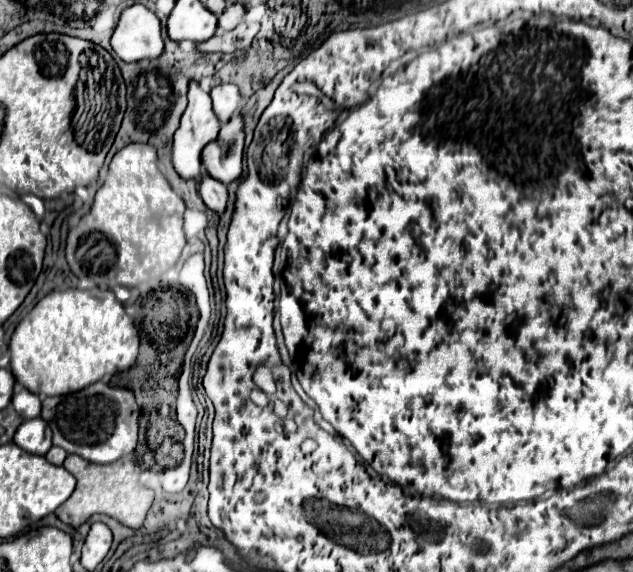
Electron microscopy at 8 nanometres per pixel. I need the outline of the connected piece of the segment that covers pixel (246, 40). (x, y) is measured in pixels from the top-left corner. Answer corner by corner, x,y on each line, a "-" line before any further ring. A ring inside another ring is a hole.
242,22
238,28
222,34
222,36
212,36
210,40
198,44
198,48
202,52
236,52
236,50
246,50
252,44
259,29
259,23

